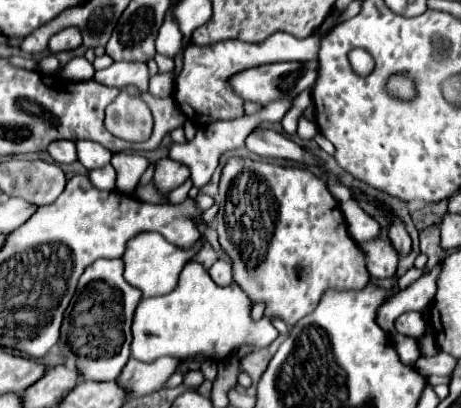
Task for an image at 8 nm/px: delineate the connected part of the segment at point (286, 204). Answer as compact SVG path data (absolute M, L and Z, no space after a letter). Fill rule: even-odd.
M231 157L227 161L227 165L223 167L223 175L221 175L221 183L219 183L219 195L217 195L217 203L219 203L219 213L217 213L217 223L215 223L215 229L217 229L217 235L219 235L219 245L221 245L221 251L231 259L233 263L233 281L247 293L247 297L251 299L251 303L265 303L265 317L267 319L281 319L287 323L287 327L293 327L299 319L303 319L307 313L311 313L323 291L325 289L361 289L367 285L369 281L369 273L365 269L365 259L363 259L363 253L359 251L357 243L351 239L349 231L347 231L347 223L343 219L343 213L339 209L339 203L333 199L333 195L329 193L327 189L327 183L313 175L311 171L307 169L301 169L301 167L279 167L279 165L273 165L273 163L267 163L267 161L255 161L255 159L241 159L241 157ZM297 265L303 267L303 271L299 273L297 271Z

